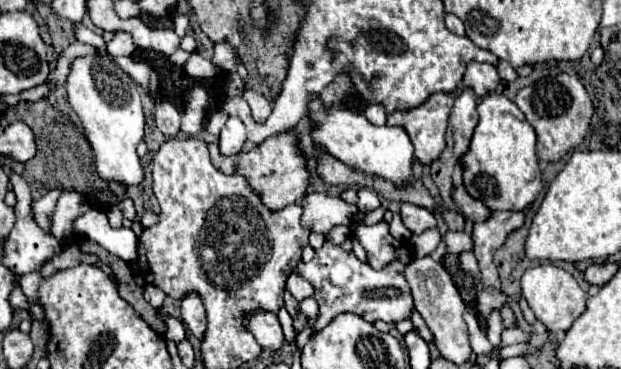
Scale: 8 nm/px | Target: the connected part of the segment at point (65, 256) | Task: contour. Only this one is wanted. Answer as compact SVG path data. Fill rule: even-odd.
M66 244L66 246L62 248L62 252L60 252L58 256L54 256L54 258L42 268L42 276L48 278L48 276L52 276L56 270L72 268L72 266L76 266L76 264L80 264L80 262L88 262L88 264L92 264L92 266L98 266L98 268L102 268L112 280L116 280L116 276L114 276L114 272L110 270L108 264L104 264L104 262L102 262L98 256L94 256L94 254L82 252L76 244Z

